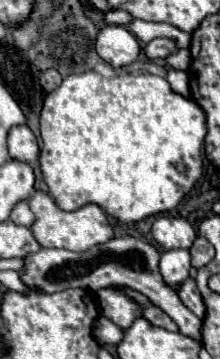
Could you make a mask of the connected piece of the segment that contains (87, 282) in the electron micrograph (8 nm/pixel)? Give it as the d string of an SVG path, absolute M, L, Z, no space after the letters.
M124 236L112 238L106 244L94 246L84 252L72 252L64 248L40 248L36 254L24 256L24 268L20 272L20 280L36 292L54 294L68 288L86 288L86 290L100 290L106 286L128 286L140 294L144 294L154 306L162 308L180 328L180 332L188 338L202 342L202 320L192 314L178 298L178 294L166 286L162 274L158 270L158 250L152 244L146 244L138 238Z

